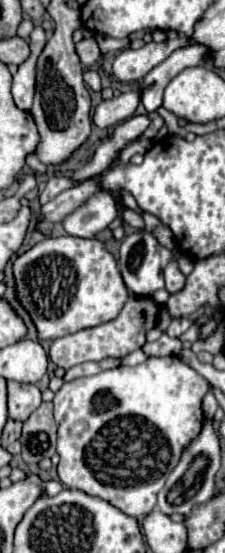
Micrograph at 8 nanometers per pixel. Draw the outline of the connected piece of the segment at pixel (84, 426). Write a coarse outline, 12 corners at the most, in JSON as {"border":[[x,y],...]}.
{"border":[[176,356],[64,382],[60,482],[136,518],[202,430]]}

